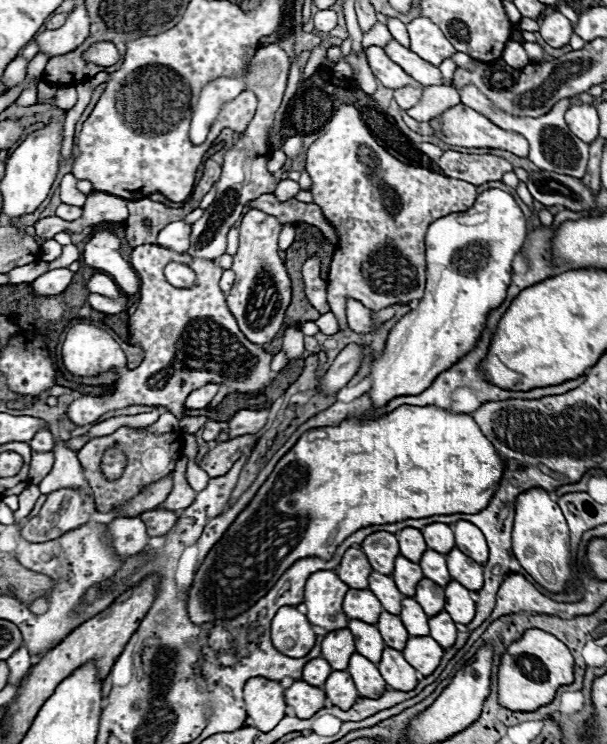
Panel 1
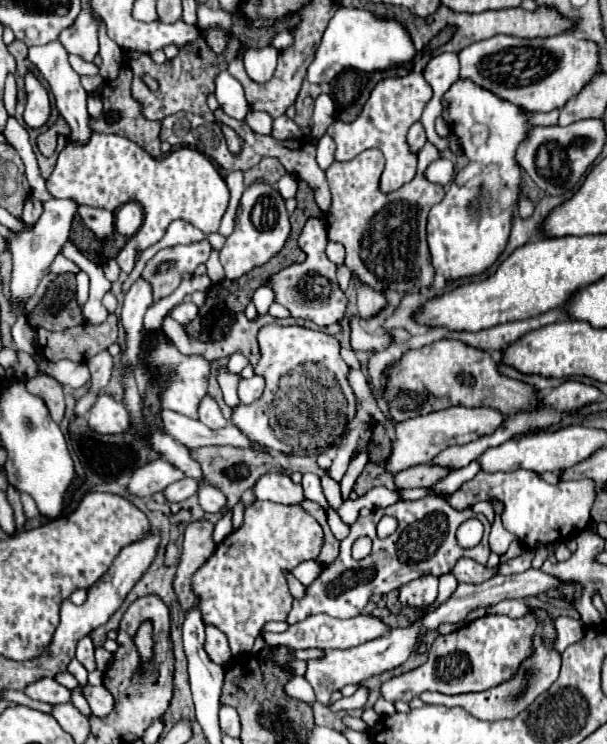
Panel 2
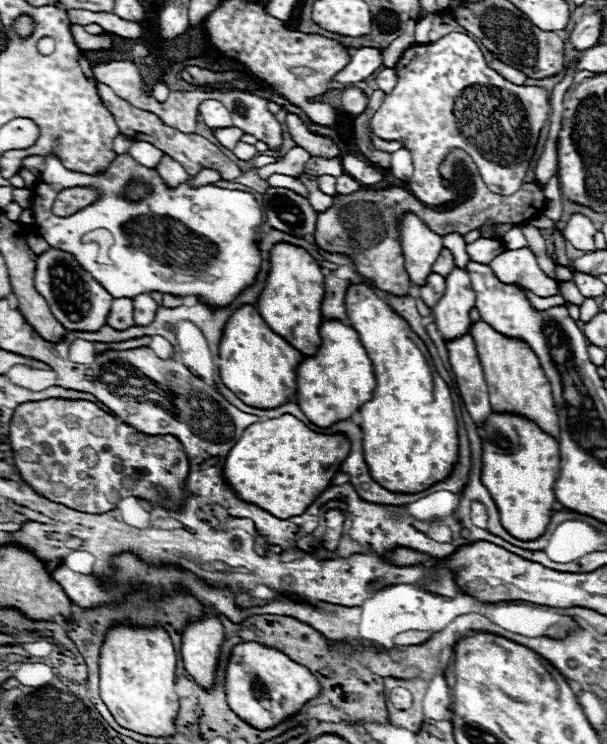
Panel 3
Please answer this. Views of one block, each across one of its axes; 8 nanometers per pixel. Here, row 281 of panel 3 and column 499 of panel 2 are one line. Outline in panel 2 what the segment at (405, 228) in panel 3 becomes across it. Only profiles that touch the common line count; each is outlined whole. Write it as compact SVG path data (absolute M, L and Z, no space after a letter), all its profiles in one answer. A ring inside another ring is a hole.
M454 406L454 408L430 412L430 414L400 422L400 424L396 424L394 442L392 442L392 456L386 462L386 470L400 472L408 466L432 462L434 456L438 456L438 452L446 450L448 446L468 444L472 440L478 440L480 436L486 436L486 432L494 432L494 428L498 428L498 424L502 424L502 420L504 420L504 414L494 408Z

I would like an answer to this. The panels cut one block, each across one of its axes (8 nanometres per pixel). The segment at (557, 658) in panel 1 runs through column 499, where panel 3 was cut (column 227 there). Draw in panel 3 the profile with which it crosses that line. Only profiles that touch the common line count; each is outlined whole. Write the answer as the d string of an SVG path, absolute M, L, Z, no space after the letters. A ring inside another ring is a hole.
M244 642L232 650L230 664L226 670L226 698L232 712L236 712L242 720L248 720L254 728L274 728L290 716L298 714L300 708L322 696L324 688L308 668L290 660L286 654L256 644Z

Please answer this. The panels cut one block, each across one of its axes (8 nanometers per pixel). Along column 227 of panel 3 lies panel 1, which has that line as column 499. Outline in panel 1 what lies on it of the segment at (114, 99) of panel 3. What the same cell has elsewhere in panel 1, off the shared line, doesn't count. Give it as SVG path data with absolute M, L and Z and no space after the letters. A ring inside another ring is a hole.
M446 150L442 158L438 160L438 166L442 172L450 178L466 180L474 186L480 186L484 182L502 180L504 172L514 170L514 166L494 154L462 154L454 150Z

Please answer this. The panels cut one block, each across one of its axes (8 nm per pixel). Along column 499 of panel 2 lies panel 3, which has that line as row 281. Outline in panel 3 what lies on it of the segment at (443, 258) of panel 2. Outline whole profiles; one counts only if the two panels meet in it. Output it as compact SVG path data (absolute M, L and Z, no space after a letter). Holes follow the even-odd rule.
M128 154L116 156L102 176L72 172L64 168L56 156L46 156L46 168L32 190L32 214L38 234L52 248L72 254L112 298L136 298L140 292L162 292L178 298L196 296L208 304L208 308L224 308L256 282L262 266L256 238L264 230L264 210L254 194L226 190L214 184L190 188L186 182L178 188L168 188L156 170L140 166ZM130 176L140 176L150 182L154 194L140 202L118 196L120 186ZM82 184L98 186L104 196L72 216L56 216L52 204L58 192ZM100 228L112 234L112 244L102 260L98 258L100 242L86 238Z

